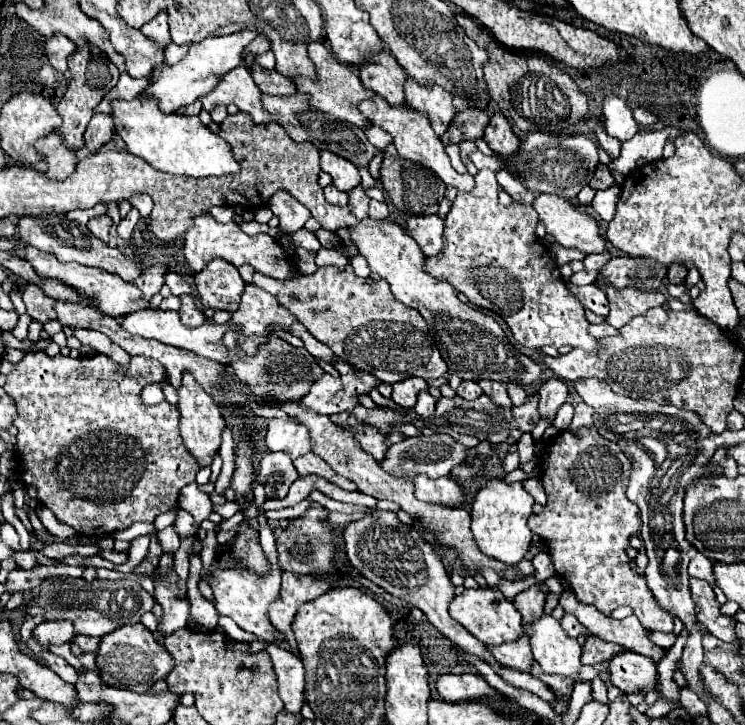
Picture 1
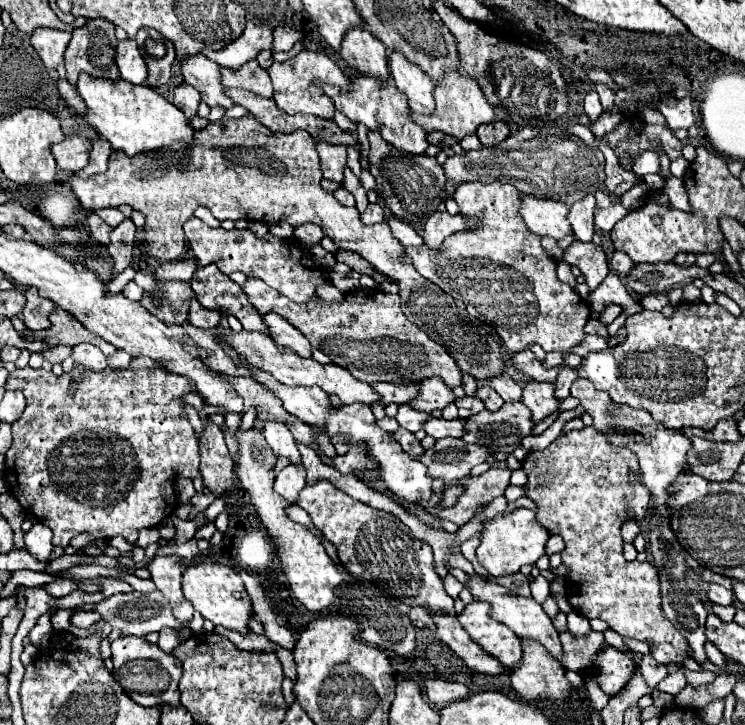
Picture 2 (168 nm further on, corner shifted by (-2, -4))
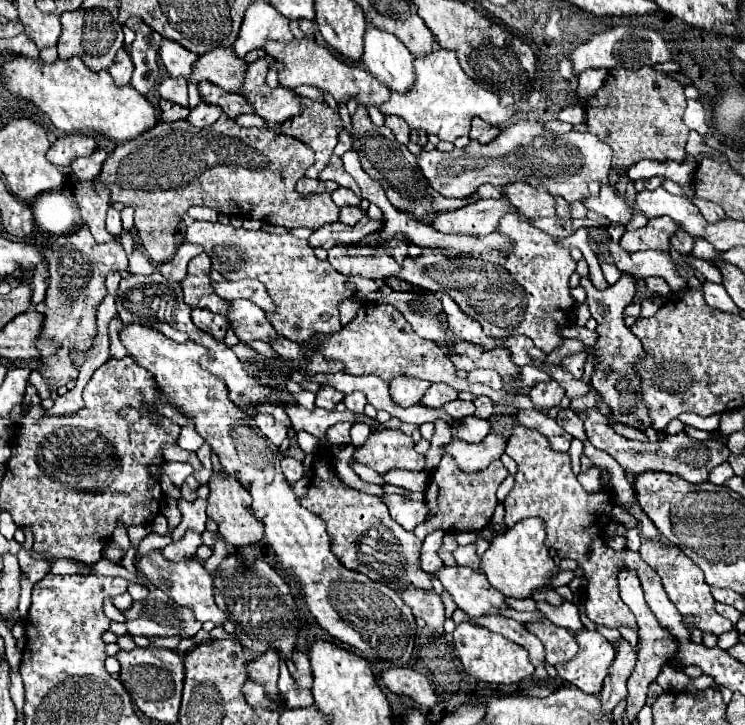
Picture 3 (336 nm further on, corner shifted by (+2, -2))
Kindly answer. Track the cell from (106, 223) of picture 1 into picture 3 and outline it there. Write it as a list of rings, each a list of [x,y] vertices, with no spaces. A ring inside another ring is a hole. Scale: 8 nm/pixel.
[[[100,180],[78,182],[74,188],[74,198],[78,202],[82,220],[90,228],[94,240],[96,242],[112,240],[114,236],[108,234],[106,226],[104,226],[106,210],[110,208],[110,192],[108,192],[106,184],[102,184]]]

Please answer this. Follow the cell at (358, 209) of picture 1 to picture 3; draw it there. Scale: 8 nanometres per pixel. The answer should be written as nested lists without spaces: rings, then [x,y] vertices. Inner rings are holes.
[[[332,156],[330,158],[330,164],[320,172],[320,176],[318,176],[322,182],[326,182],[326,180],[332,180],[332,182],[336,182],[338,186],[344,186],[344,188],[350,188],[356,196],[360,196],[360,188],[358,188],[358,184],[352,180],[352,176],[344,170],[344,166],[342,166],[342,160],[338,158],[338,156]]]

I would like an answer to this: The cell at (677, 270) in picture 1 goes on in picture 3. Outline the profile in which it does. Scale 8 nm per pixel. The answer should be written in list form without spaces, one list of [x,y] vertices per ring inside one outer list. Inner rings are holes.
[[[683,230],[678,231],[670,240],[670,244],[674,246],[674,250],[678,250],[681,254],[689,254],[692,251],[694,238]]]

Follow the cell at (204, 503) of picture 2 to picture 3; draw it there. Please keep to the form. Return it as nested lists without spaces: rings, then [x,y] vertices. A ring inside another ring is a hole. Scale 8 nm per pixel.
[[[180,498],[178,506],[180,506],[180,512],[182,512],[182,522],[174,530],[172,538],[180,540],[186,530],[196,530],[198,534],[202,534],[206,530],[206,500],[198,498],[194,502],[186,502],[186,500]]]

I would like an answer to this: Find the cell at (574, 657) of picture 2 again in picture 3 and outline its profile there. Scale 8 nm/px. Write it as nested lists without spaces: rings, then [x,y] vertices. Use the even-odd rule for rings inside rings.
[[[534,620],[534,622],[526,622],[524,628],[534,634],[536,638],[540,638],[540,642],[544,644],[546,650],[546,662],[548,664],[558,664],[558,662],[568,662],[572,660],[572,656],[576,656],[576,640],[574,634],[566,628],[558,628],[548,620]]]

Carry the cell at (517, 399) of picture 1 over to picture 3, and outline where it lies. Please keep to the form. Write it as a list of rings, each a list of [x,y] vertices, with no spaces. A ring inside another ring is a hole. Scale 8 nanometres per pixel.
[[[472,370],[472,372],[468,372],[468,382],[480,382],[480,384],[488,384],[490,388],[494,388],[494,390],[502,390],[502,378],[494,372],[494,370]]]

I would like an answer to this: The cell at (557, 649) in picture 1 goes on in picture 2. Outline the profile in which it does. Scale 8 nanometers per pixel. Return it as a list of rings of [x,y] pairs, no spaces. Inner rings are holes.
[[[472,576],[470,584],[468,584],[470,592],[474,594],[476,600],[488,600],[492,604],[492,616],[494,620],[506,624],[512,632],[516,632],[518,638],[522,640],[530,640],[530,642],[540,642],[552,658],[556,660],[562,660],[564,656],[564,650],[562,650],[562,642],[560,642],[560,632],[554,628],[552,624],[552,618],[542,610],[542,606],[534,600],[534,598],[524,598],[520,594],[514,594],[482,576]]]

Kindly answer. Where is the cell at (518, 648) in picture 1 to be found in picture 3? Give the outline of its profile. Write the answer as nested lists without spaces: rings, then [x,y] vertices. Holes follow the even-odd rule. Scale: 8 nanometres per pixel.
[[[404,588],[398,592],[400,598],[404,600],[404,604],[408,604],[412,608],[412,614],[416,618],[422,618],[428,626],[432,626],[436,632],[444,634],[444,606],[440,596],[434,590],[420,590],[420,588]]]

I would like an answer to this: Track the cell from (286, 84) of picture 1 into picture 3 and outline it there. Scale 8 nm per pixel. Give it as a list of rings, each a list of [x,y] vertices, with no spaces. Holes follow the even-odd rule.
[[[214,48],[198,56],[198,60],[192,64],[188,86],[194,88],[200,80],[208,80],[220,86],[222,90],[232,92],[240,88],[244,70],[246,70],[246,62],[242,58],[236,58],[232,48]]]

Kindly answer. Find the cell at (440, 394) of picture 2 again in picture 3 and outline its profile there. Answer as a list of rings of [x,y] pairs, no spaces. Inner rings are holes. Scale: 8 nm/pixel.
[[[432,384],[424,398],[422,398],[422,404],[424,406],[432,406],[432,408],[442,408],[446,402],[450,400],[456,400],[458,398],[458,392],[454,388],[450,388],[448,384]]]

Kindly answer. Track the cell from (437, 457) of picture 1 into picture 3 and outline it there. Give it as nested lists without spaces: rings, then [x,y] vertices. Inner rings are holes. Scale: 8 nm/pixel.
[[[488,434],[478,444],[470,444],[470,442],[454,438],[454,442],[450,442],[444,450],[456,458],[456,464],[460,466],[460,470],[478,472],[488,468],[490,462],[500,460],[500,456],[504,454],[506,442],[508,440],[498,434]]]

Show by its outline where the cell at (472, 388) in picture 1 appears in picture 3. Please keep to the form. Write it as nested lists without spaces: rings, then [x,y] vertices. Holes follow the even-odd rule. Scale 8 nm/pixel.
[[[452,400],[452,402],[446,402],[446,404],[444,404],[444,410],[446,410],[452,418],[462,420],[462,418],[474,414],[474,404],[472,404],[472,402],[464,402],[464,400]]]

